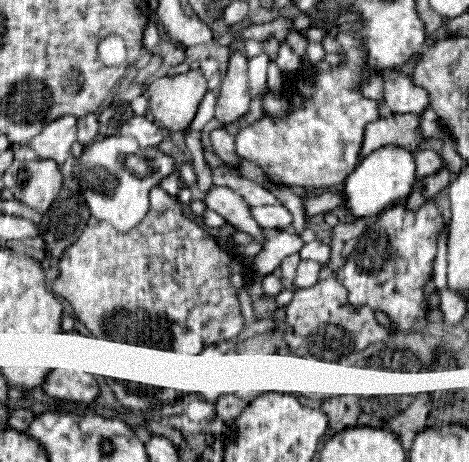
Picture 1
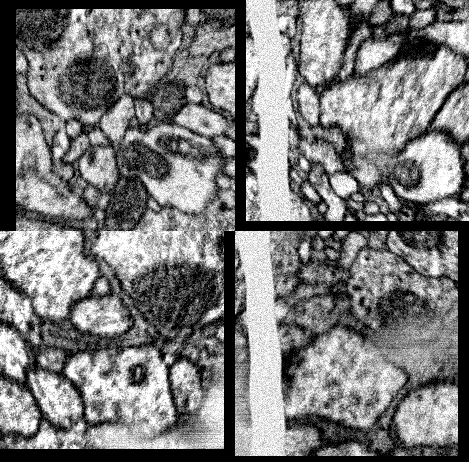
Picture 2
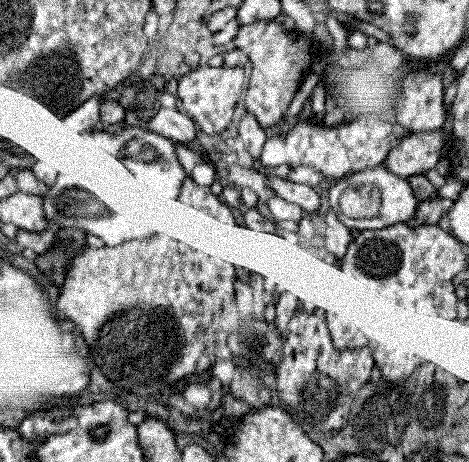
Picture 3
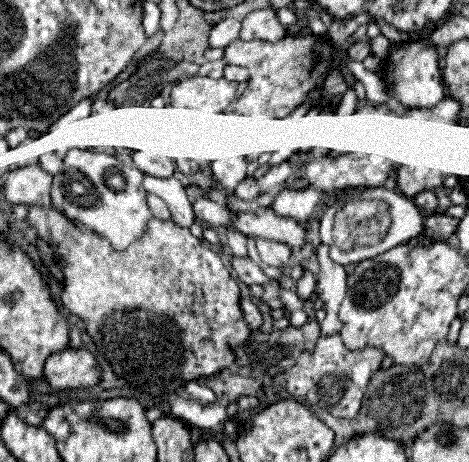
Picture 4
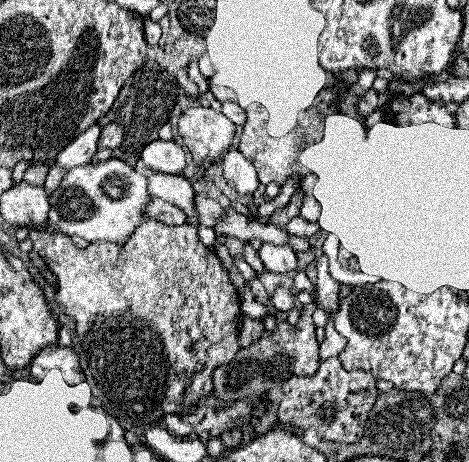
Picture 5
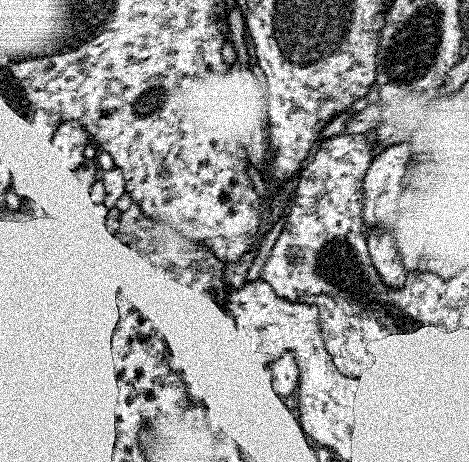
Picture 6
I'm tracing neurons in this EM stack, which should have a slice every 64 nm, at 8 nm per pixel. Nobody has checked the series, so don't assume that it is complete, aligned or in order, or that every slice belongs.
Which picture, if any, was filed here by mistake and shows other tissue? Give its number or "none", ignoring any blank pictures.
6

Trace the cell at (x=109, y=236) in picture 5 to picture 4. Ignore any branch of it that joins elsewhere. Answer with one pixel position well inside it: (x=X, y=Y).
(x=104, y=192)

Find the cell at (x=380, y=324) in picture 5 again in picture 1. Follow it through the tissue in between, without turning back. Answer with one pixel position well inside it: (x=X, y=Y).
(x=389, y=264)

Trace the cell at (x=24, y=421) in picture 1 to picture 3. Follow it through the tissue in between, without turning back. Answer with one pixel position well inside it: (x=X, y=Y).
(x=11, y=419)

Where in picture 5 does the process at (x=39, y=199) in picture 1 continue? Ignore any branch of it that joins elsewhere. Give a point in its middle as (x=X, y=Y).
(x=25, y=206)

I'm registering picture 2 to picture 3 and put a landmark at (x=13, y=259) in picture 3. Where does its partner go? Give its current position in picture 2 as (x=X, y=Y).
(x=81, y=216)

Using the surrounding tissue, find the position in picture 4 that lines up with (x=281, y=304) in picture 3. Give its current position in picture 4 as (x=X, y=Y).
(x=293, y=324)

